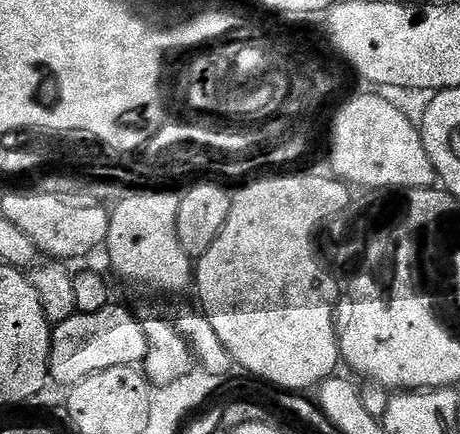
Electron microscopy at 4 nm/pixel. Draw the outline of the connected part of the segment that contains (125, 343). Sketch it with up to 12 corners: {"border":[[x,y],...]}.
{"border":[[112,302],[54,325],[52,381],[147,359],[141,320]]}

